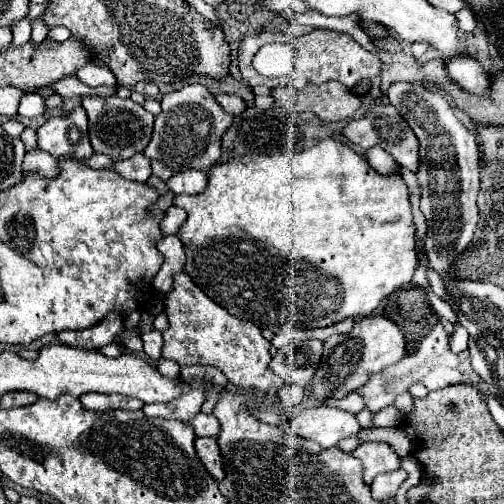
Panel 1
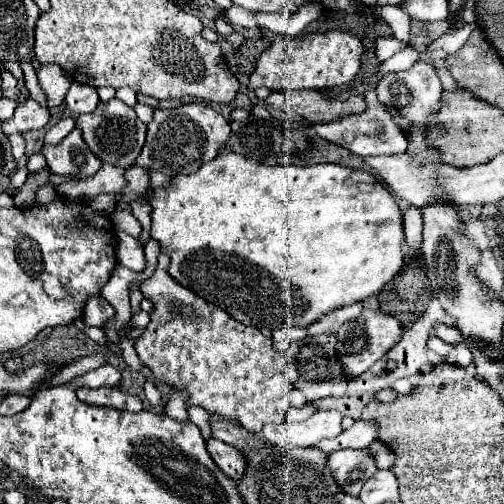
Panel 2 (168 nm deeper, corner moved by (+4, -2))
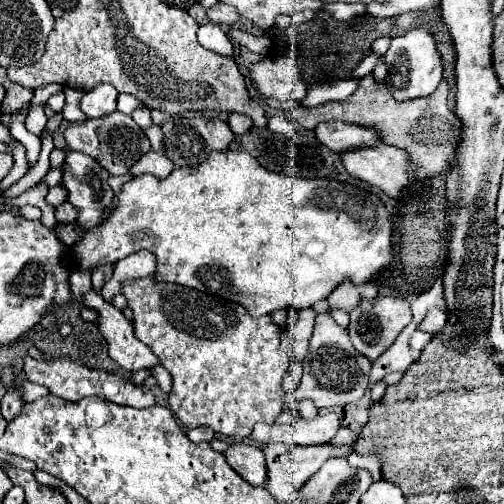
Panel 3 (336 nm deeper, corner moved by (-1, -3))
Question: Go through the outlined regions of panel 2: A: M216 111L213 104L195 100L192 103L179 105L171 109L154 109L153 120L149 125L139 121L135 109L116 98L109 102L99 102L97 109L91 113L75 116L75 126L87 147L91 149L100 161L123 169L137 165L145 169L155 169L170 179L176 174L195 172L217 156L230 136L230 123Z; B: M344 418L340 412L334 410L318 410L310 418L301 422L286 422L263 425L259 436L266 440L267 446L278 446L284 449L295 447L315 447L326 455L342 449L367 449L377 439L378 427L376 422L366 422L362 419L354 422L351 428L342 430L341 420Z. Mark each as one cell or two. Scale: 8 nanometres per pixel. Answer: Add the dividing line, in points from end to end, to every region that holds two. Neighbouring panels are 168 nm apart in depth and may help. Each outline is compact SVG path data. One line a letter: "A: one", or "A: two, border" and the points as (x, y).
A: two, border (147, 125), (145, 128), (144, 144), (135, 159), (135, 164)
B: two, border (342, 431), (334, 437), (319, 441), (315, 446)

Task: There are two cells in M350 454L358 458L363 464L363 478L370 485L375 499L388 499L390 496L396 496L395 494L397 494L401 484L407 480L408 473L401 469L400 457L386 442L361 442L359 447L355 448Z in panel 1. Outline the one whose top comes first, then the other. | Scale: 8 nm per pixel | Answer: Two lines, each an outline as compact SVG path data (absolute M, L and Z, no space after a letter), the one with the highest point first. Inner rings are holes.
M361 442L350 454L363 464L363 478L369 485L377 475L401 469L400 457L386 442Z
M403 469L377 475L371 483L371 492L375 499L388 499L396 496L401 484L407 480L408 473Z

